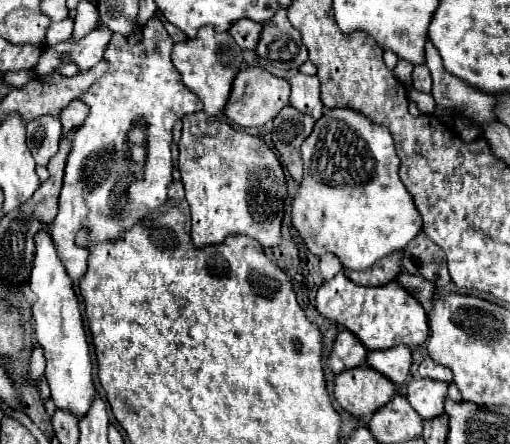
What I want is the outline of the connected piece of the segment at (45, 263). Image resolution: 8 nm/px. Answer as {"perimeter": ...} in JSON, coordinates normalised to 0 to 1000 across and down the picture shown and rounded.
{"perimeter":[[[94,516],[71,529],[71,579],[67,579],[67,601],[63,601],[55,642],[71,660],[71,682],[63,687],[63,714],[71,727],[67,750],[71,750],[75,773],[86,786],[86,804],[90,804],[86,849],[98,867],[98,894],[110,921],[133,926],[153,948],[161,948],[188,890],[188,876],[180,863],[176,786],[169,773],[169,750],[165,750],[165,732],[161,732],[161,714],[153,696],[153,669],[145,660],[141,633],[122,588],[114,588],[106,543]]]}

